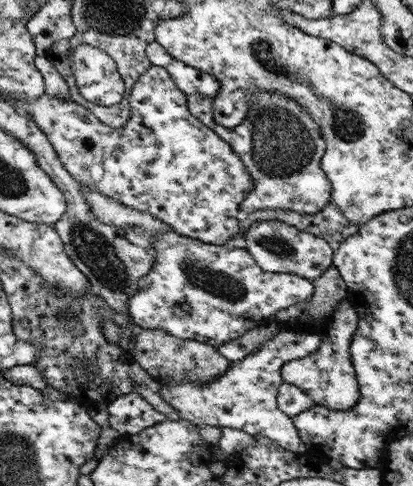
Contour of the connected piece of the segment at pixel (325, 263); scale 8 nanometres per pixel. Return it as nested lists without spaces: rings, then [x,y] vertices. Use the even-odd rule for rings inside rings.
[[[278,220],[252,224],[246,232],[246,249],[268,272],[292,273],[314,282],[332,264],[332,248],[323,237],[302,232]]]

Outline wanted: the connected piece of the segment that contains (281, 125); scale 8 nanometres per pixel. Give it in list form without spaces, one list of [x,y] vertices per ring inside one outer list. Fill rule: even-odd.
[[[262,92],[248,118],[242,124],[228,128],[216,124],[212,97],[196,94],[187,96],[187,98],[190,115],[199,118],[204,125],[210,126],[216,133],[219,133],[223,140],[228,142],[228,145],[233,146],[236,154],[243,158],[243,163],[246,164],[246,168],[254,177],[255,190],[243,200],[240,209],[245,210],[248,214],[257,213],[257,210],[262,209],[292,210],[292,212],[298,212],[298,214],[316,214],[332,201],[332,184],[322,167],[323,157],[327,151],[326,139],[323,136],[322,129],[302,105],[296,104],[294,100],[290,100],[286,96]]]

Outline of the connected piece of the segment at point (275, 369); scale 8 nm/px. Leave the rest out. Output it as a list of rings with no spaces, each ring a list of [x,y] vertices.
[[[282,330],[270,342],[240,362],[231,362],[224,375],[200,385],[194,381],[160,382],[160,396],[176,409],[180,418],[196,424],[232,427],[252,436],[262,436],[293,453],[306,454],[309,448],[303,443],[294,420],[277,404],[279,387],[283,384],[282,368],[292,360],[312,356],[319,350],[322,339],[316,334]]]

